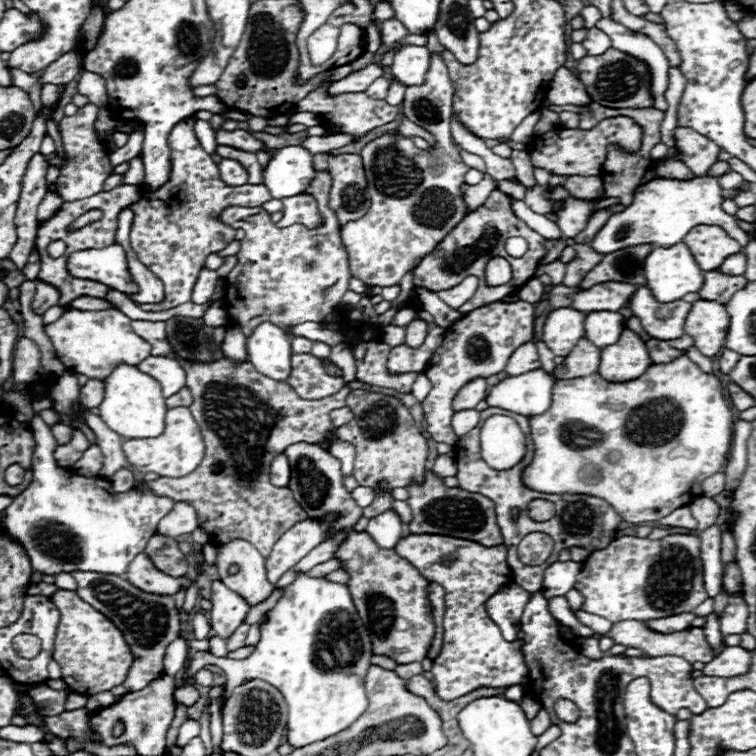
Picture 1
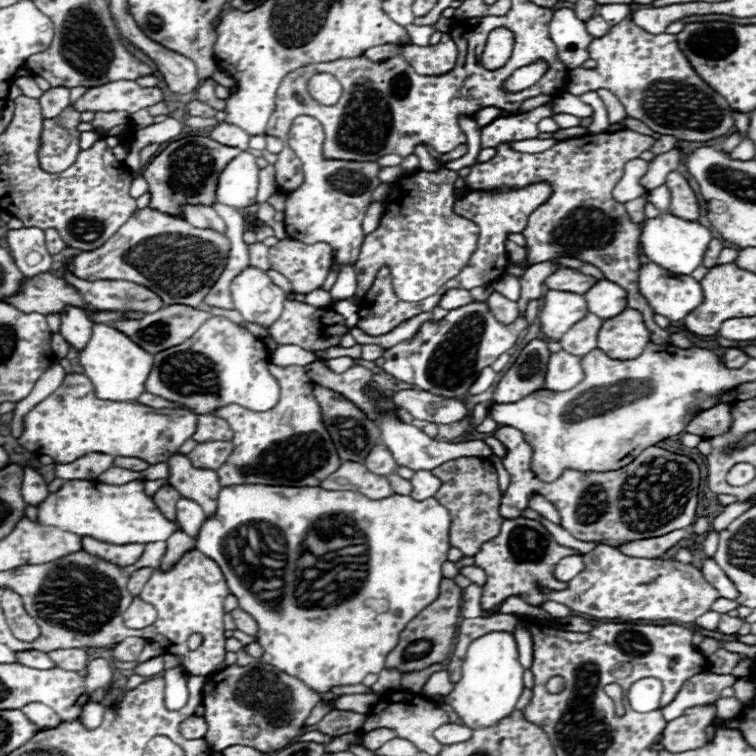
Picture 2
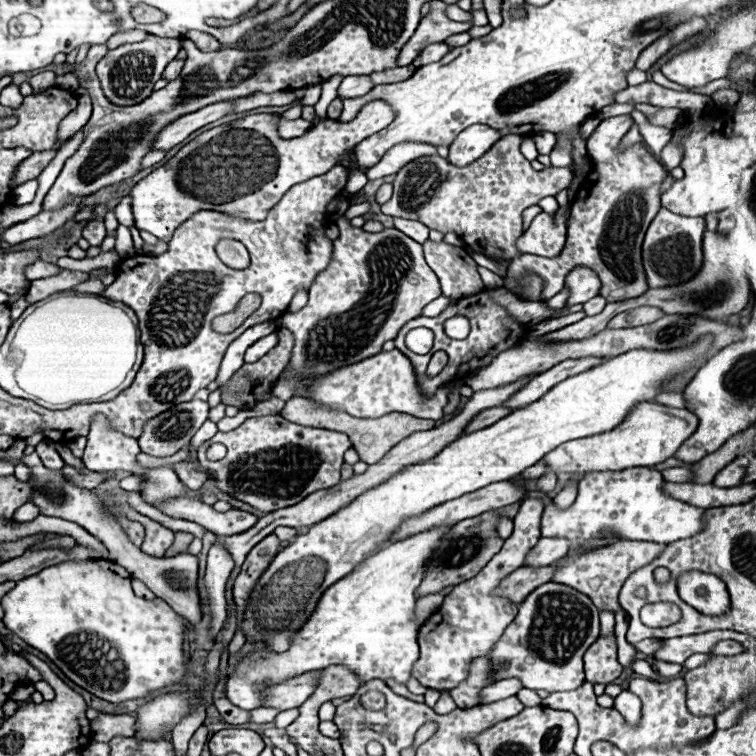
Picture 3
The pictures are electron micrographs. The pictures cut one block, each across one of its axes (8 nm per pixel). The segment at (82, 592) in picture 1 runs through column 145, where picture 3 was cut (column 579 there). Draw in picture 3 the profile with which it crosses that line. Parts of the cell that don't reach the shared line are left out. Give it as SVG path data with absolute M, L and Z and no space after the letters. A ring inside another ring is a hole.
M548 582L530 592L520 604L516 620L504 630L504 636L492 648L494 678L520 678L524 688L566 692L584 684L582 656L598 638L598 608L588 596L564 584Z

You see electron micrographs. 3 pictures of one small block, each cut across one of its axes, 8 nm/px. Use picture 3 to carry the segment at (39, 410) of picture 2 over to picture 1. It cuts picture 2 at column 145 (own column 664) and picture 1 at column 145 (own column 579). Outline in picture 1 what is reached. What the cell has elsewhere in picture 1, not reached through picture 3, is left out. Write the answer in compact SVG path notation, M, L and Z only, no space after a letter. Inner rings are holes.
M178 406L166 412L166 428L162 436L124 440L122 448L130 464L134 464L134 468L138 468L140 472L156 472L158 476L166 476L166 478L188 476L190 472L194 472L194 468L198 468L204 456L204 442L202 442L198 422L194 420L194 416L190 414L190 408L186 406Z

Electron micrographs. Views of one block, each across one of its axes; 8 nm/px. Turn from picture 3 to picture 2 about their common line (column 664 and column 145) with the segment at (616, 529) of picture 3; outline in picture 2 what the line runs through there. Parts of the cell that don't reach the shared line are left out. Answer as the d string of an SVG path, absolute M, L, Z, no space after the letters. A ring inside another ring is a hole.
M66 480L58 492L38 506L38 524L56 526L64 532L78 536L92 536L108 544L148 544L168 540L170 534L180 530L178 522L168 520L154 500L144 494L144 482L128 482L122 486L88 482L88 480Z

